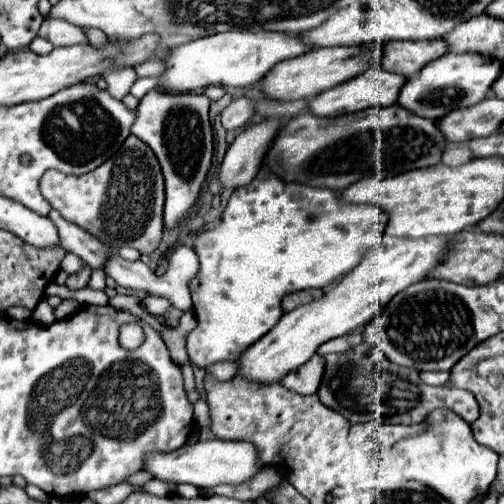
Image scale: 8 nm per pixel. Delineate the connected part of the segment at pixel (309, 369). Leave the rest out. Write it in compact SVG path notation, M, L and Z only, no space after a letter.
M312 355L296 371L290 371L288 375L284 375L280 383L300 395L312 395L318 391L322 373L324 373L324 359L320 355Z

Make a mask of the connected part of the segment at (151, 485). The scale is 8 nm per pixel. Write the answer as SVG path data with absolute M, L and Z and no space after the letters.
M160 479L148 481L146 485L142 485L142 489L146 493L154 493L154 495L172 495L172 493L176 493L176 485L174 483L166 483L166 481L160 481Z

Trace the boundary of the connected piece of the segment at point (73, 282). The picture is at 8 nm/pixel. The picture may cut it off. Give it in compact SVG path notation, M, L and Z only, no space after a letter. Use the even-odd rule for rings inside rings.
M84 267L82 271L78 271L78 273L74 273L74 275L70 275L70 277L68 277L66 287L68 287L68 289L72 289L72 291L76 291L76 289L86 287L86 285L88 285L88 281L90 281L90 267Z

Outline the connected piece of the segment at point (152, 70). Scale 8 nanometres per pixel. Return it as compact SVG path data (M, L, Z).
M142 63L142 67L136 67L136 73L138 77L160 77L164 73L164 63Z

